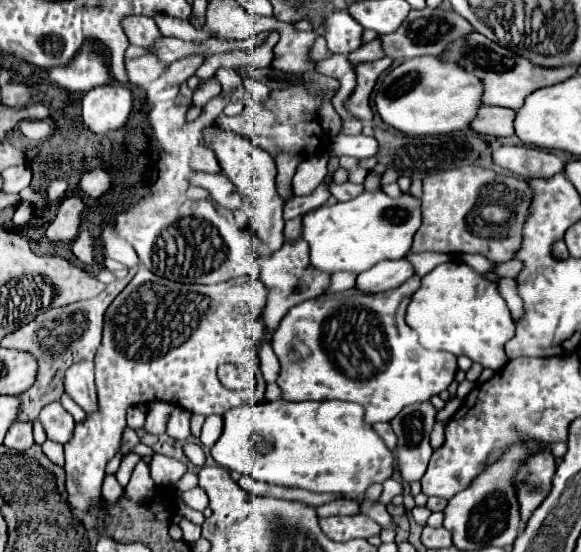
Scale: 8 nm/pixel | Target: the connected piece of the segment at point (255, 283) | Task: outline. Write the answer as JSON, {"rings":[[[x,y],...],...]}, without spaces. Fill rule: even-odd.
{"rings":[[[139,268],[133,280],[121,290],[121,294],[105,310],[103,340],[95,354],[95,388],[97,388],[97,410],[87,414],[83,422],[75,422],[73,438],[65,444],[65,472],[67,472],[67,492],[69,504],[73,508],[85,510],[101,496],[101,482],[105,476],[107,462],[115,456],[125,422],[125,410],[143,402],[169,402],[181,406],[189,412],[203,416],[223,414],[229,408],[241,404],[255,404],[263,400],[265,382],[259,382],[257,390],[227,390],[217,378],[217,366],[221,364],[243,364],[251,372],[259,372],[259,342],[265,334],[261,320],[261,310],[265,306],[265,284],[259,278],[231,278],[229,282],[201,286],[201,284],[181,284],[167,278],[159,278],[147,268]]]}

